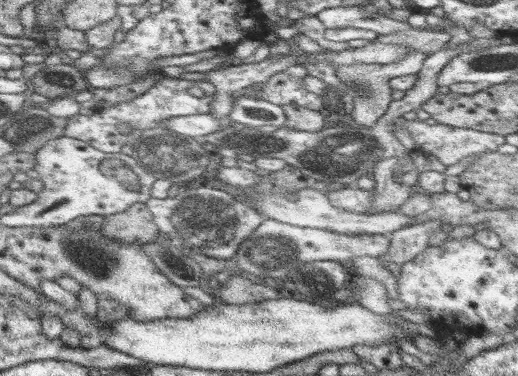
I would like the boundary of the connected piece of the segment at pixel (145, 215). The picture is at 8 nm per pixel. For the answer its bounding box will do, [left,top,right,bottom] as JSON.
[99,202,158,245]

